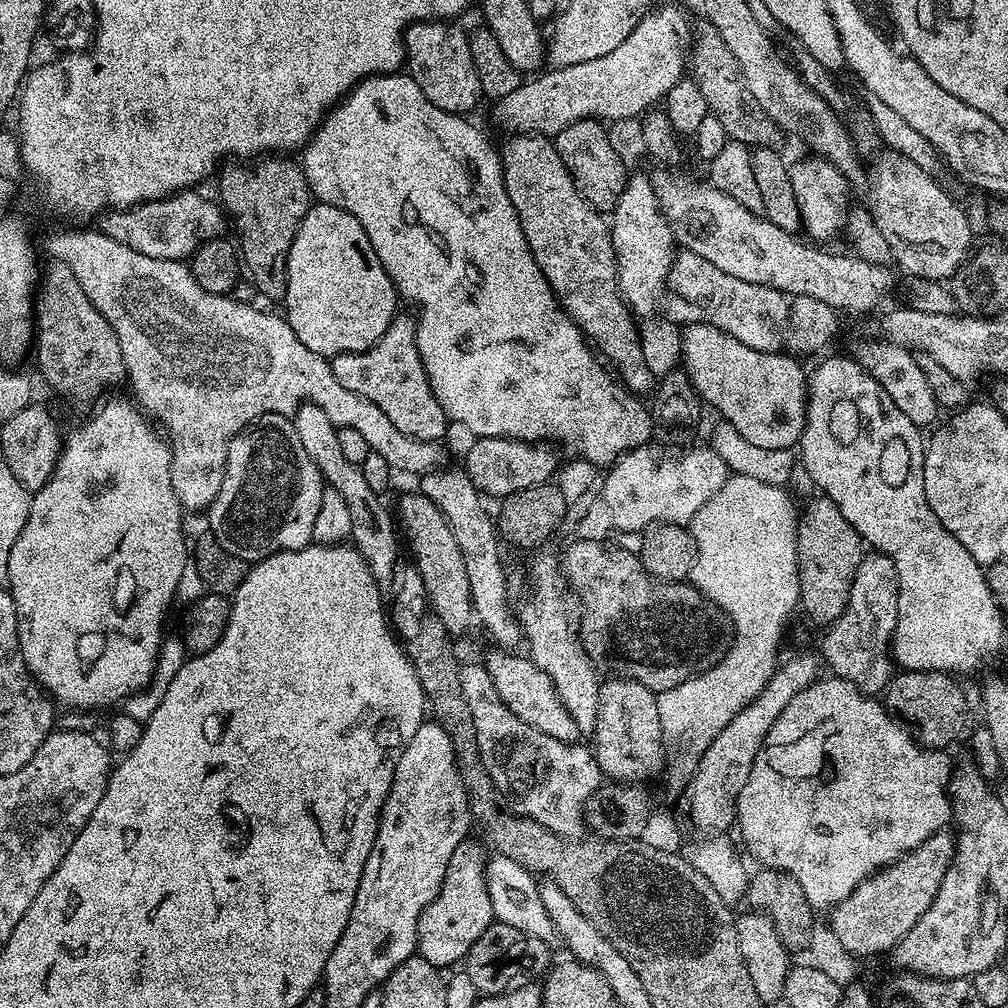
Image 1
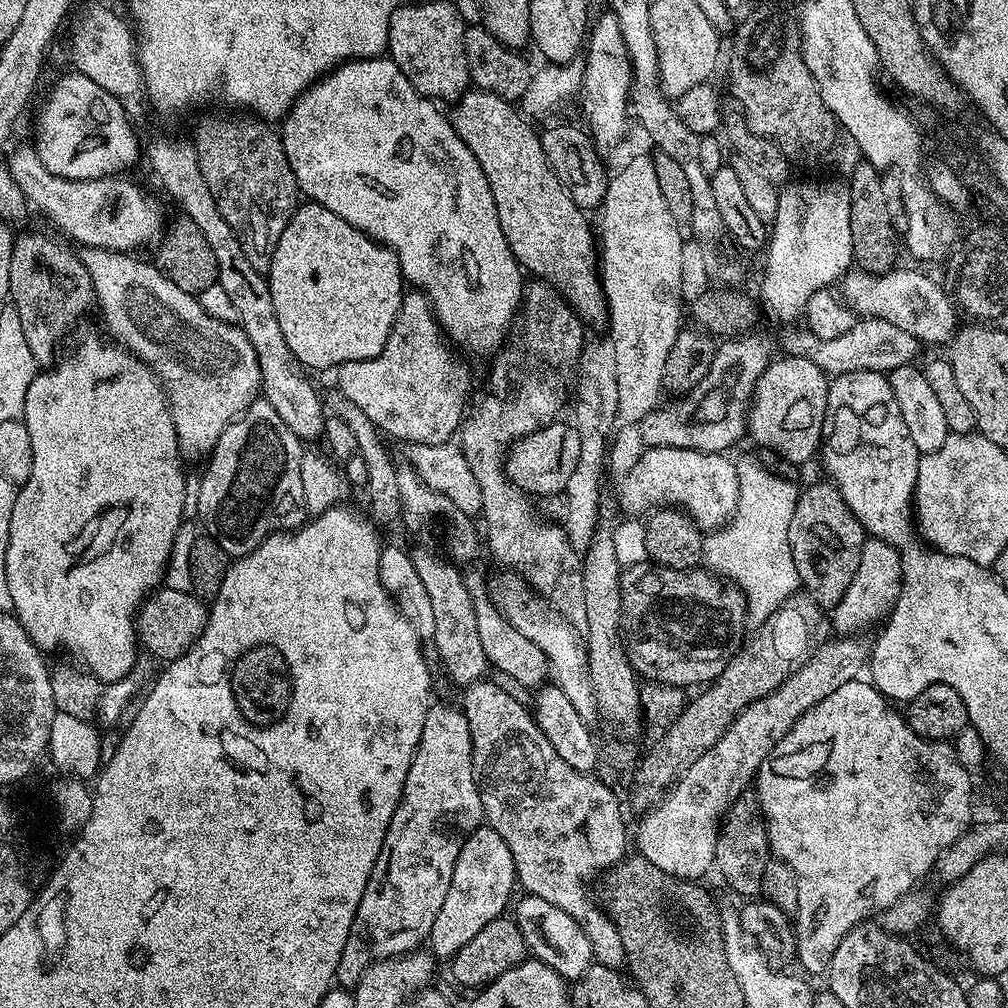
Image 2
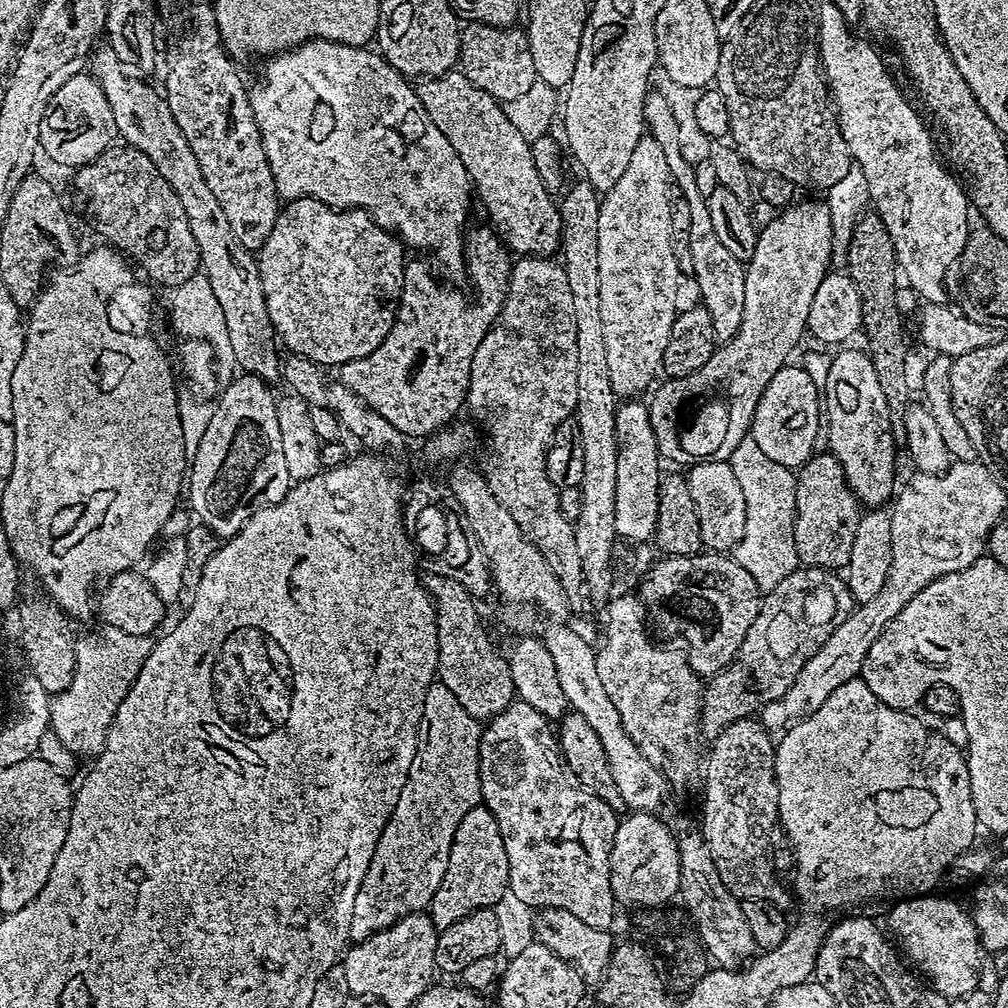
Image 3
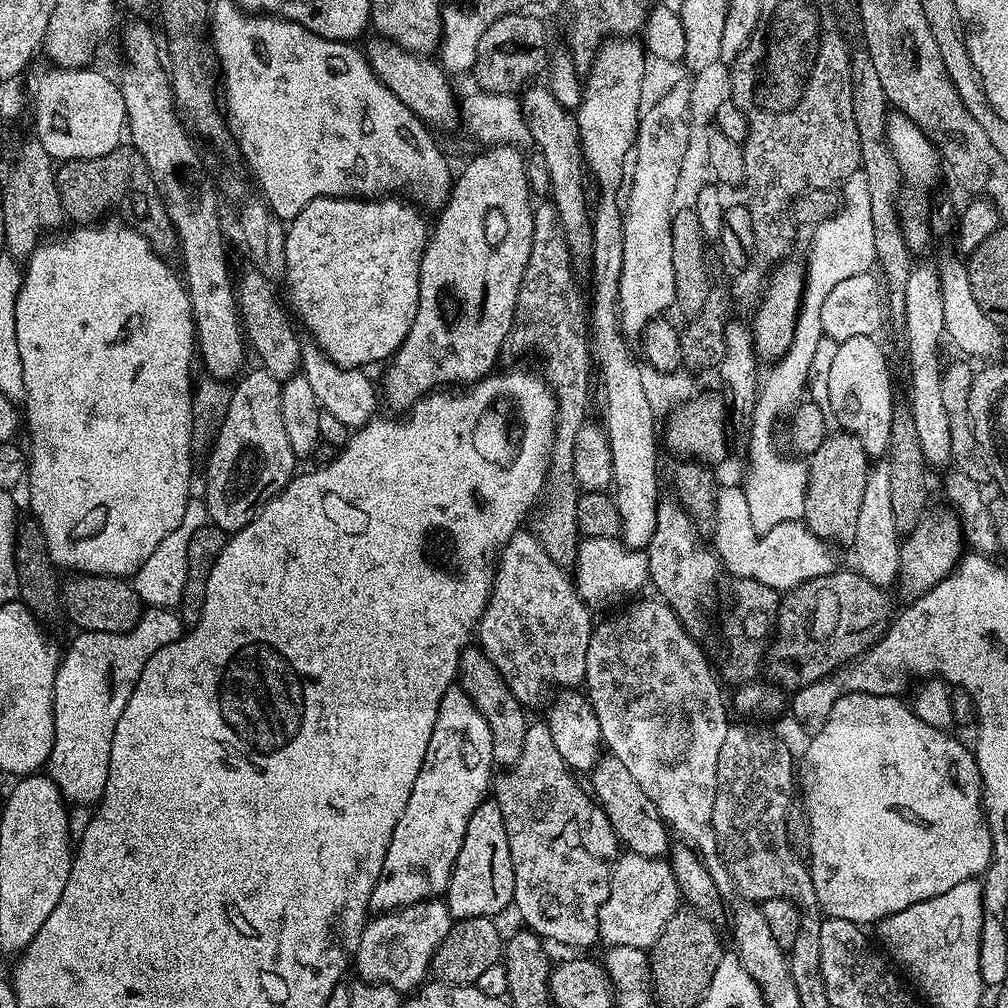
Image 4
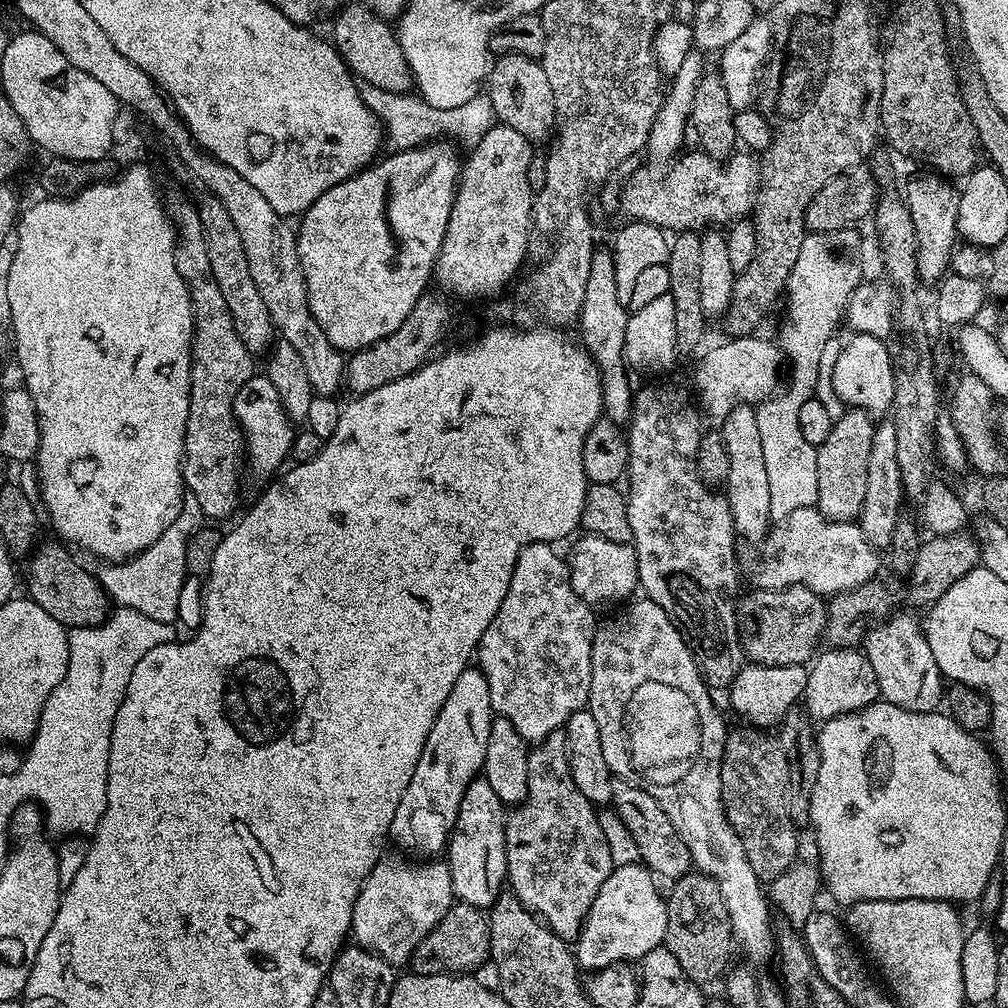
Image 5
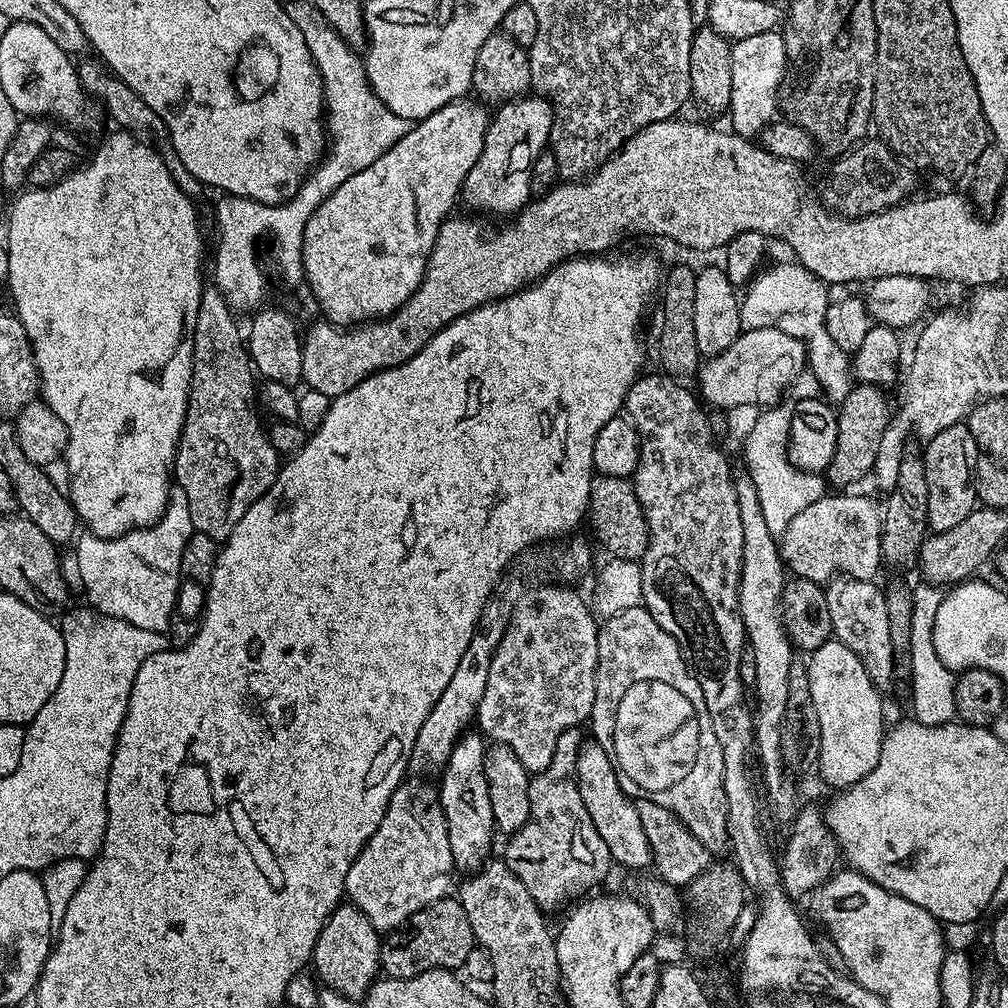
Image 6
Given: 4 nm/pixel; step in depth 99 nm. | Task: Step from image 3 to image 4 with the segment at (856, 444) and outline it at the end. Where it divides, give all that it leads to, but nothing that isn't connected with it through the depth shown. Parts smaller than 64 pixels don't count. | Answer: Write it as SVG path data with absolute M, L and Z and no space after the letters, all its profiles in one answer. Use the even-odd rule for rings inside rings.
M871 336L846 338L835 345L836 353L828 364L826 382L830 386L832 415L838 418L840 428L856 436L870 458L880 458L888 451L892 398L892 372L888 360L877 341Z

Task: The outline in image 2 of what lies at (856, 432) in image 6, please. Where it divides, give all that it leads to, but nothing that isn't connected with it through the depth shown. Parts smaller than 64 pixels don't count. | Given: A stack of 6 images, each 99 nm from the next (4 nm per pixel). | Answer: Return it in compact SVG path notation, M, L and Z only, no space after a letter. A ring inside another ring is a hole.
M823 483L805 487L794 506L794 514L790 517L790 554L803 591L816 599L821 608L831 610L844 597L846 586L854 579L866 533L835 484Z

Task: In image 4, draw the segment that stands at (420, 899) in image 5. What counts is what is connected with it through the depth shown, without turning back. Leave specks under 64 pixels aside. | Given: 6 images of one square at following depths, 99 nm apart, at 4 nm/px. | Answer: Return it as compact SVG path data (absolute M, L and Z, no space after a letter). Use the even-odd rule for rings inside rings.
M440 898L405 904L392 911L396 912L388 912L385 916L373 915L365 923L354 968L364 975L361 977L365 981L388 984L397 992L408 994L429 979L434 954L452 929L454 921L447 903Z

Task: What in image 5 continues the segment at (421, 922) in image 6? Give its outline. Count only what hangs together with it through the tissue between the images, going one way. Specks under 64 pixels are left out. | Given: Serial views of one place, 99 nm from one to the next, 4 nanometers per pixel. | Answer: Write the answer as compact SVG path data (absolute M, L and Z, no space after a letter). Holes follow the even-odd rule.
M453 903L452 909L444 915L442 922L418 942L410 961L415 975L432 976L436 972L448 974L472 974L483 960L490 956L490 926L488 916L481 909L469 904Z

